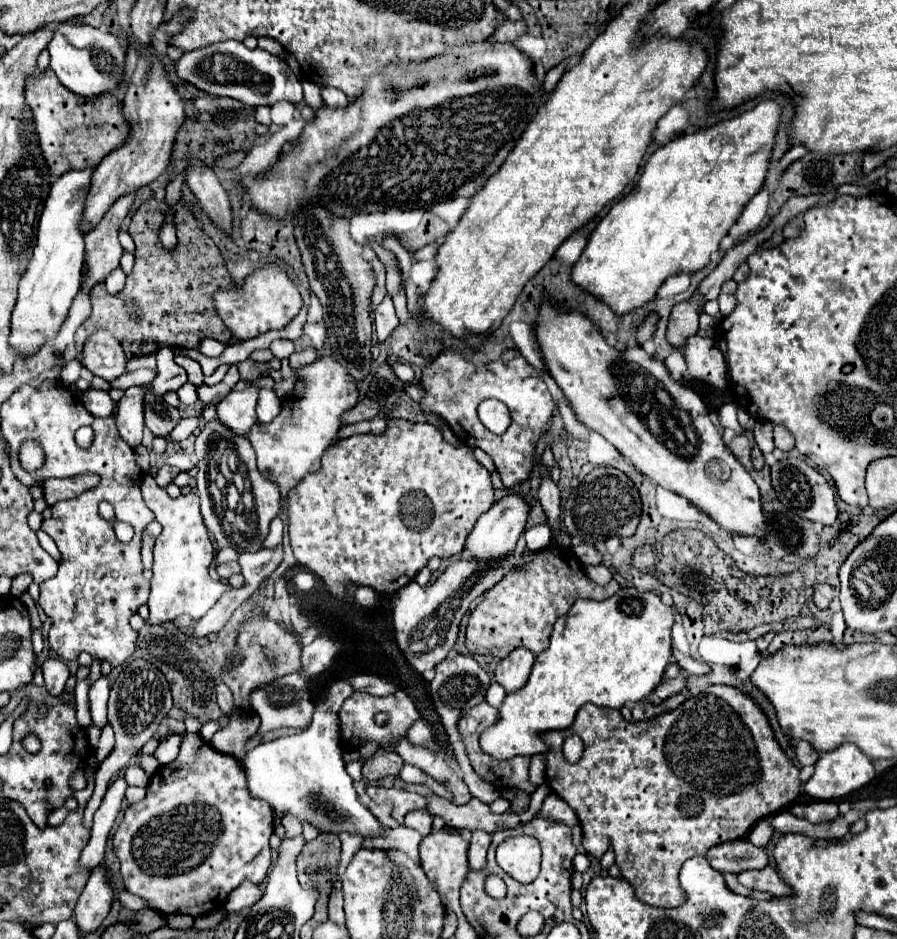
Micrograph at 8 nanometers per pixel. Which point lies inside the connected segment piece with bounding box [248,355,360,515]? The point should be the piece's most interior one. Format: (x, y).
(290, 447)

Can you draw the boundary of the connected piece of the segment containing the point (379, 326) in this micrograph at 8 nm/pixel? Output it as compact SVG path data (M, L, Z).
M387 294L374 311L374 323L379 342L384 342L399 325L392 298Z

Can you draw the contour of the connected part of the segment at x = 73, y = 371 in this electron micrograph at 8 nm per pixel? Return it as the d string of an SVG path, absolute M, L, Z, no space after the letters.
M76 357L76 359L68 361L68 363L62 367L62 373L60 373L60 379L62 379L62 383L66 383L66 385L74 383L74 381L80 377L80 371L82 371L80 357Z

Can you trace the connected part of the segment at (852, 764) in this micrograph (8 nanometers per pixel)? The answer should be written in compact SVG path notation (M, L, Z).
M844 743L838 749L820 755L820 759L814 765L814 775L806 781L804 791L818 801L836 801L836 799L846 797L848 793L864 787L868 781L872 781L872 777L874 777L872 761L868 757L864 757L864 753L860 753L860 749L856 749L856 745Z

